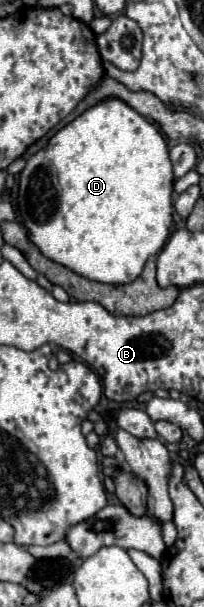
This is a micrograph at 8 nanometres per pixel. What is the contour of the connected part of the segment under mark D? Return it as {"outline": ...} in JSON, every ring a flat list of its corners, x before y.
{"outline":[[105,98,105,100,97,102,95,106,87,108,71,124,61,128,43,150,39,150,37,154,33,154,27,160,27,164,21,172,21,178,19,178,19,198,17,198,19,200,19,218,23,222,23,226,27,226,27,230,31,232,31,240,43,252,43,256,63,264,65,268,71,268,73,272,77,272,79,276,89,278,89,280,97,280,97,282,105,282,105,284,129,284,141,274,145,262,163,250,163,246,171,234,173,180,175,180,175,176,173,176,173,168,171,168,171,160,169,160,169,148,167,148,159,128,153,122,149,122,147,118,143,118,141,114,137,114,123,100]]}

